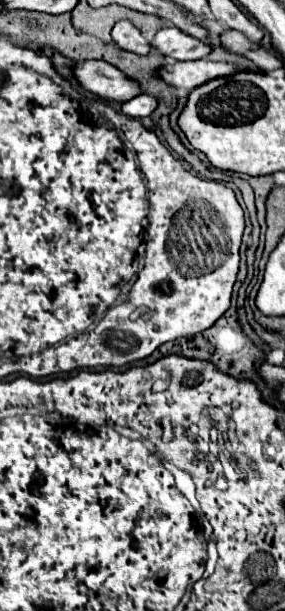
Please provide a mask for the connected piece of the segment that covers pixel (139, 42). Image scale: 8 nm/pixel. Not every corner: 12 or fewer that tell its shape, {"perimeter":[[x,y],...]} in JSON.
{"perimeter":[[128,20],[112,28],[114,42],[128,52],[148,54],[152,44]]}

